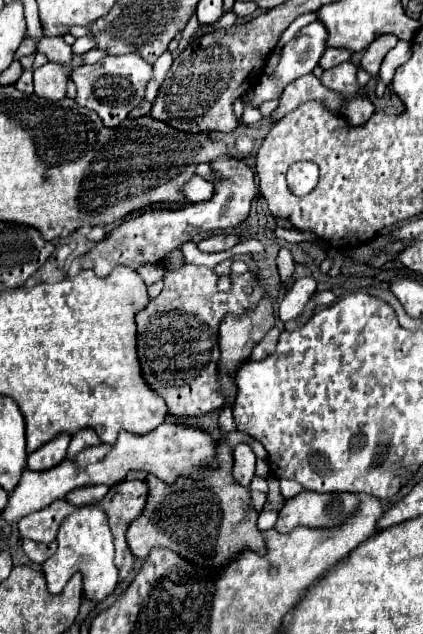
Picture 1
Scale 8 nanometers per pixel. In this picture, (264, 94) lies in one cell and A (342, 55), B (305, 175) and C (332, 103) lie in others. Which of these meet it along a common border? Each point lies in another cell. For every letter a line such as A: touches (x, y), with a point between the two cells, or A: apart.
A: touches (320, 56)
B: apart
C: touches (292, 82)

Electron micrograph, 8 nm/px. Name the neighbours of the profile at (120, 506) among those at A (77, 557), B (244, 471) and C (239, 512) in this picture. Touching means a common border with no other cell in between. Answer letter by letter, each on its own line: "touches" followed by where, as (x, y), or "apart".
A: touches (112, 540)
B: apart
C: touches (135, 518)

